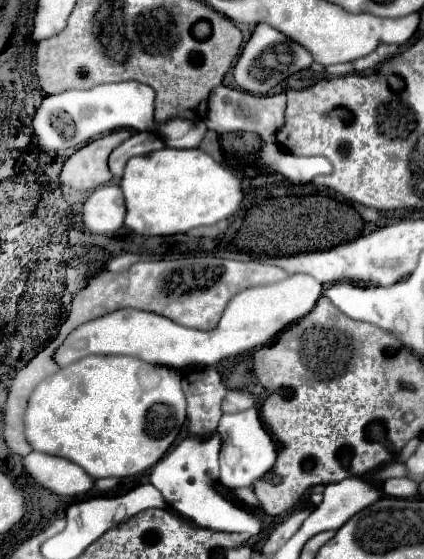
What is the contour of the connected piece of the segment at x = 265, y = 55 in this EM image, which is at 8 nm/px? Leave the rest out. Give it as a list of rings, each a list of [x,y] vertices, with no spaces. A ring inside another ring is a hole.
[[[259,23],[237,59],[233,77],[243,91],[249,91],[253,95],[265,95],[277,83],[281,83],[283,79],[287,79],[289,75],[301,69],[307,69],[311,63],[313,63],[313,57],[303,45],[297,45],[293,39],[285,37],[281,31],[269,27],[267,23]]]

